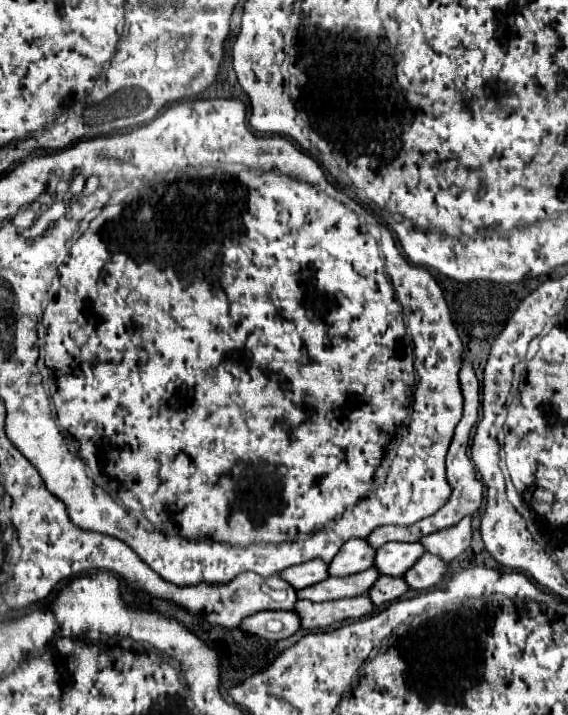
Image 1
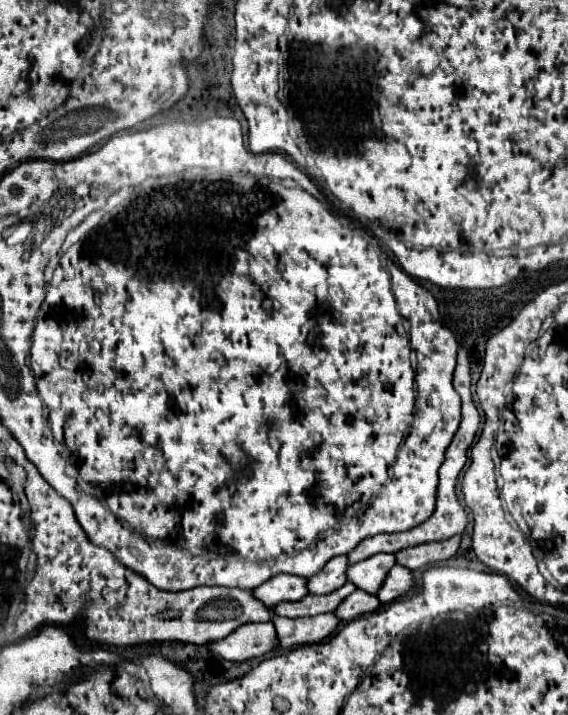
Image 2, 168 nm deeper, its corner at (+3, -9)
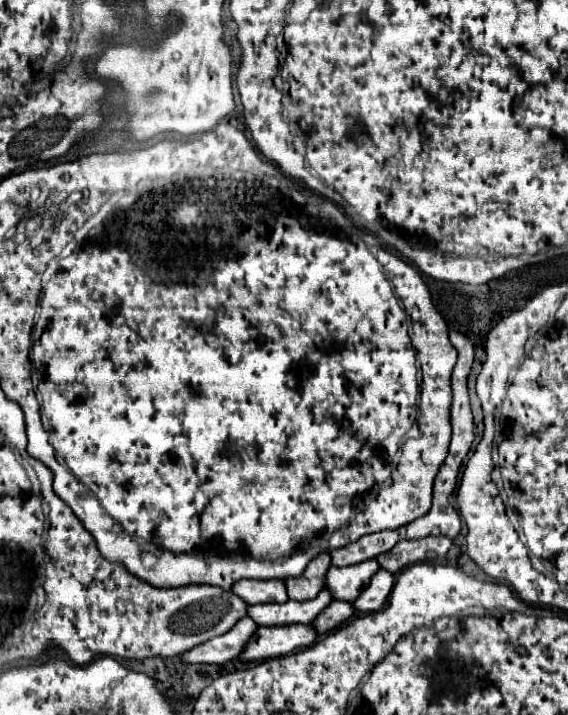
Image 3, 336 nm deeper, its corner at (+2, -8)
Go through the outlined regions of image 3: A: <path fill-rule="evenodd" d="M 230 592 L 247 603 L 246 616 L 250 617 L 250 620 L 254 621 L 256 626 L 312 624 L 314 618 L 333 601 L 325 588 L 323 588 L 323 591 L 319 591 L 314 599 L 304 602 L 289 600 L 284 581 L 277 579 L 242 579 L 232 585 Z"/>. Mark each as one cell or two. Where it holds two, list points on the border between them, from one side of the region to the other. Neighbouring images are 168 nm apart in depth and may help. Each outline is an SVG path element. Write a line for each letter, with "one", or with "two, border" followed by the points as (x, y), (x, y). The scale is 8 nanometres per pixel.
A: two, border (289, 600), (261, 602), (248, 606)

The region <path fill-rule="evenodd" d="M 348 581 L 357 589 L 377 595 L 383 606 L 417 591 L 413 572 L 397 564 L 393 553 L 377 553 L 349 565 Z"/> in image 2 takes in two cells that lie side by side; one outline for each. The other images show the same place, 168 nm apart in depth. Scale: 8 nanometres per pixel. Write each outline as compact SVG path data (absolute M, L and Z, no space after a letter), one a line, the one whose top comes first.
M377 553L370 558L349 565L348 581L370 594L377 594L387 579L389 570L396 566L397 560L393 553Z
M396 564L396 566L393 566L393 568L389 570L383 587L377 591L376 595L384 606L400 598L415 595L416 591L413 572L409 571L405 566Z

